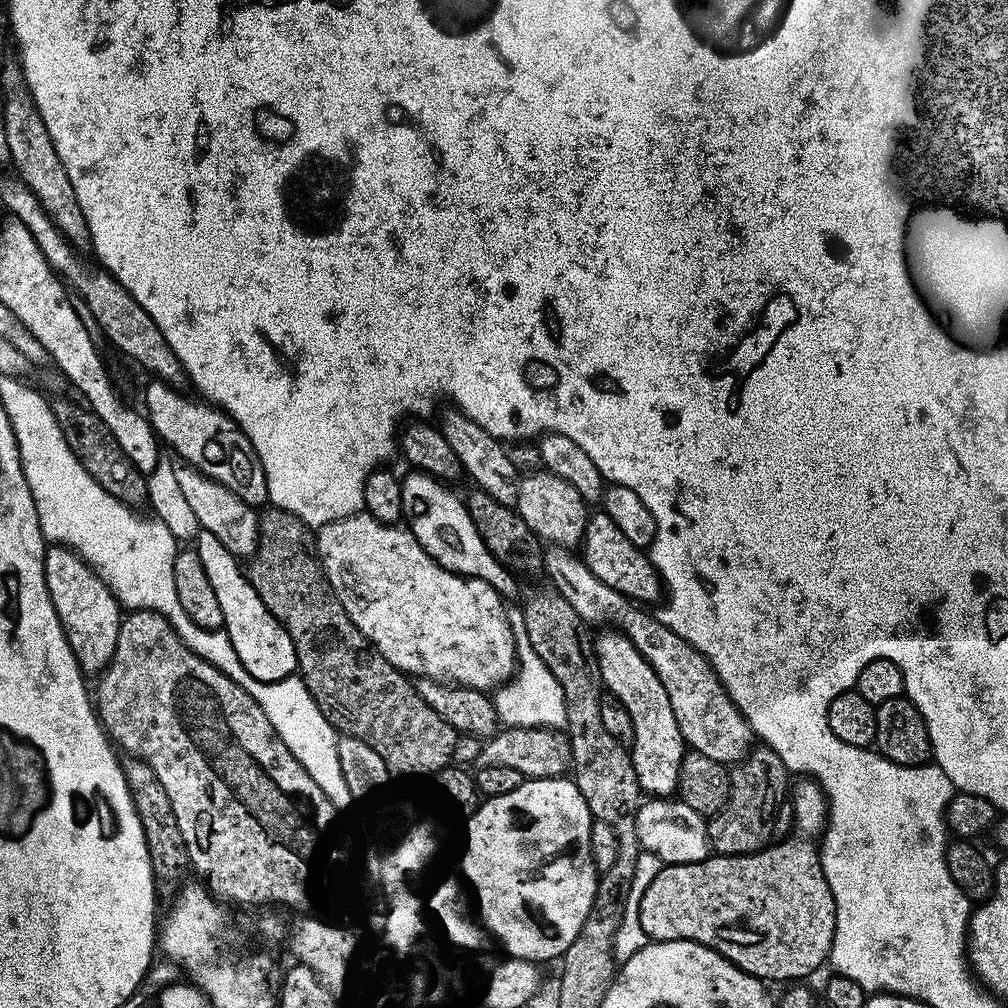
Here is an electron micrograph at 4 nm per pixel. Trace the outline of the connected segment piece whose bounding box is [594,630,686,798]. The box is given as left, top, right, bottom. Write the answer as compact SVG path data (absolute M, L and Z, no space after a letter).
M604 630L595 637L594 647L602 682L611 695L626 706L626 714L634 722L634 738L630 745L634 770L645 793L656 798L668 798L680 787L680 771L686 755L686 743L678 718L671 708L666 687L651 668L651 664L635 648L634 642L622 631Z

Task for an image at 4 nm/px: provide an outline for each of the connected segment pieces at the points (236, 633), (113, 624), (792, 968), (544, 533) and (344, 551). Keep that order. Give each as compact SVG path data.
M203 530L197 533L194 551L198 558L202 558L206 578L210 578L210 587L218 598L218 606L222 606L223 631L228 633L230 646L234 646L234 654L238 654L238 662L242 662L244 669L254 678L258 678L258 682L273 684L275 680L285 680L287 676L293 675L297 671L294 642L280 620L274 618L270 610L266 610L266 602L255 598L228 600L226 591L232 592L235 588L240 596L253 595L252 584L246 577L241 561L222 546L214 534Z
M52 546L44 553L44 577L50 598L54 602L55 619L64 627L66 638L74 650L81 672L99 674L108 667L122 619L122 605L102 582L91 564L63 546Z
M792 836L781 844L769 843L767 848L760 852L751 852L745 856L721 856L713 855L707 860L690 862L689 864L669 864L664 866L654 882L648 886L642 896L640 911L638 913L638 925L645 931L649 941L658 940L693 940L699 944L705 944L713 948L718 955L726 957L731 964L756 977L761 982L768 980L788 980L784 982L800 982L815 974L817 970L826 964L832 950L832 939L836 929L836 903L834 894L826 882L824 867L820 861L820 848L812 840L804 836Z
M547 470L532 472L523 477L514 508L524 519L532 536L541 536L549 545L560 545L564 548L575 549L583 541L584 531L590 515L589 505L561 476Z
M363 510L357 512L355 516L347 516L341 520L335 520L329 524L322 525L315 533L314 543L320 566L326 574L326 578L338 598L338 602L342 602L342 606L346 610L350 622L354 622L354 626L358 626L358 630L367 638L368 643L377 652L382 654L382 658L386 658L386 662L393 669L401 668L402 671L409 672L412 678L427 678L429 680L451 682L459 684L461 688L476 688L480 692L486 693L491 693L512 679L518 668L516 640L512 637L512 628L508 625L507 614L504 613L505 601L502 599L500 593L494 591L485 580L473 580L471 578L457 576L455 572L440 568L438 562L434 562L430 558L430 554L426 554L426 550L422 550L422 546L418 546L414 534L408 531L407 527L383 524L382 522L378 522L378 518L374 518L371 514Z

